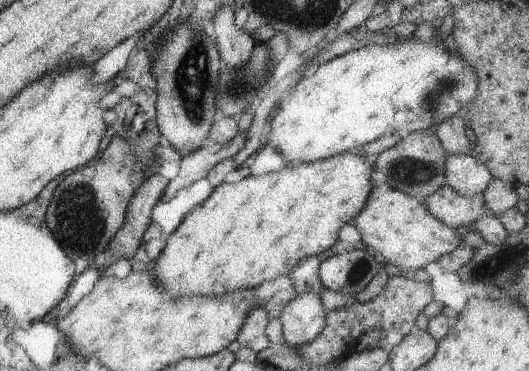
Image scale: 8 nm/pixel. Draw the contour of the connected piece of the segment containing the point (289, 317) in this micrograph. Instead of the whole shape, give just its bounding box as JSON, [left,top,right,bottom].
[279,293,325,349]

